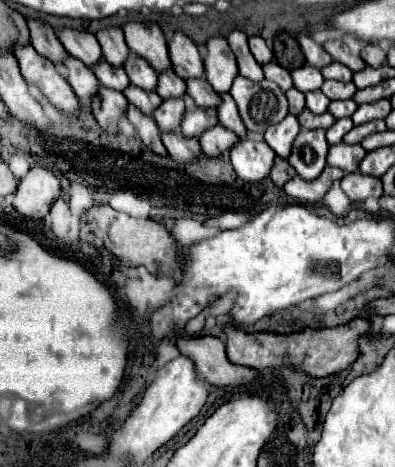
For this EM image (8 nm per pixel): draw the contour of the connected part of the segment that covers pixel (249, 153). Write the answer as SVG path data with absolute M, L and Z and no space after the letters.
M251 133L231 147L233 169L245 181L265 179L273 167L273 157L275 151L263 139L255 139Z

